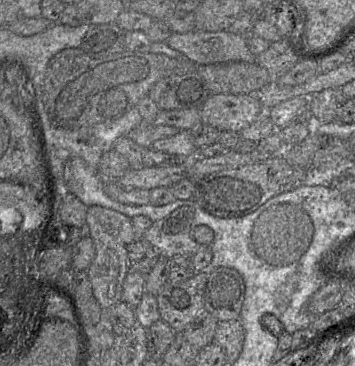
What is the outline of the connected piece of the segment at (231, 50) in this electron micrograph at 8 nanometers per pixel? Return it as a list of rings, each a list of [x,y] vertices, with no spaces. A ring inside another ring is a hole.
[[[193,29],[185,33],[172,32],[166,42],[172,49],[180,52],[195,65],[256,61],[256,56],[250,52],[247,46],[247,39],[229,30],[202,31]]]

